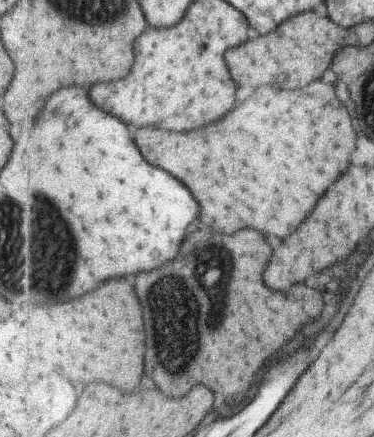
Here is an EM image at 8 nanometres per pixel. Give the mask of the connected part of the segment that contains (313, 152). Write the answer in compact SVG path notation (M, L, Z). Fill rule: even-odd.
M314 82L310 88L296 92L274 90L272 86L260 88L246 106L236 108L226 120L202 132L178 134L142 128L136 142L150 164L166 168L194 192L196 200L202 204L202 220L216 228L216 232L236 234L238 230L254 228L266 236L284 240L298 230L328 188L350 168L350 156L356 150L358 134L348 108L336 96L335 84Z

